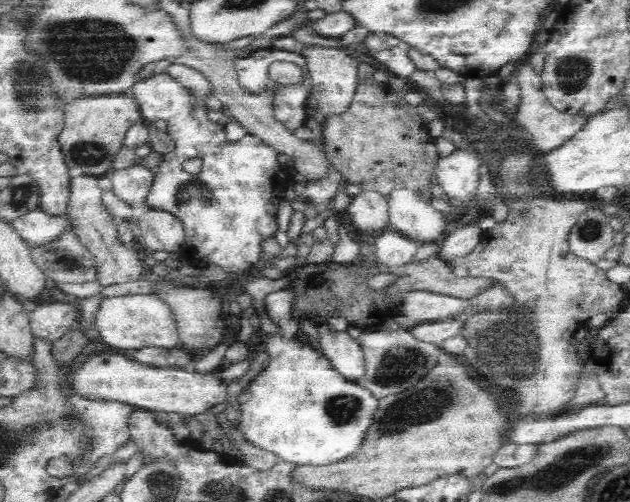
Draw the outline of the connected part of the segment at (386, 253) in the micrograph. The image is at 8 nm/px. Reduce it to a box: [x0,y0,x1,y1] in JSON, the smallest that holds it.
[373,228,421,268]

